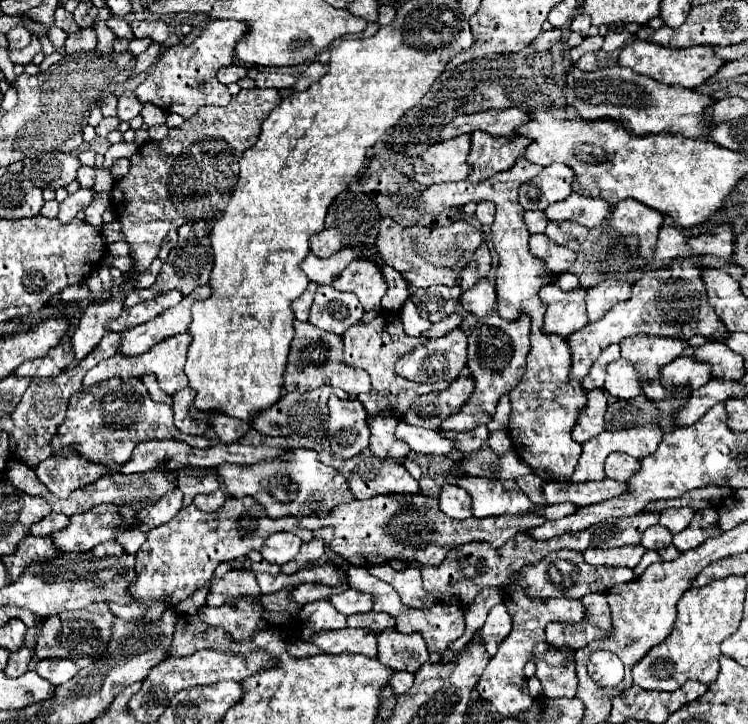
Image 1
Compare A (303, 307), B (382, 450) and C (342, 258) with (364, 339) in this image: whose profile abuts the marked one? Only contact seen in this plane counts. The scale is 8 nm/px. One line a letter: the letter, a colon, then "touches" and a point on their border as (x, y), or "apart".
A: apart
B: touches (379, 412)
C: apart

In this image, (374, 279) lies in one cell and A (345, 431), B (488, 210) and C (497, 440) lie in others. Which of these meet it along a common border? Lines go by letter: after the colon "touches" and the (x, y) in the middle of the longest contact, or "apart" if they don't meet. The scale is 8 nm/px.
A: apart
B: apart
C: apart

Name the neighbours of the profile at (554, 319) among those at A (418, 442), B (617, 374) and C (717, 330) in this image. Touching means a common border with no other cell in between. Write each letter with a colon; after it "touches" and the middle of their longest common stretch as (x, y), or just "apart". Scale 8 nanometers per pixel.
A: apart
B: apart
C: touches (577, 330)

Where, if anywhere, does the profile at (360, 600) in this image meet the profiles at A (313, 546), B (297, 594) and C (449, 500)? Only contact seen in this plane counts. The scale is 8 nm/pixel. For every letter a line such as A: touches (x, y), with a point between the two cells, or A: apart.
A: apart
B: touches (338, 592)
C: apart

